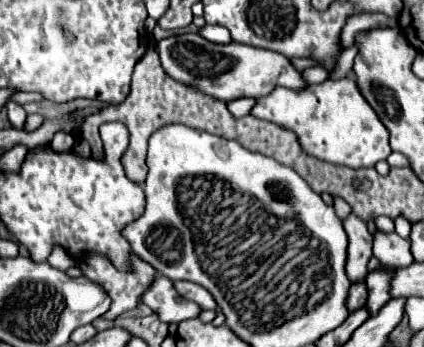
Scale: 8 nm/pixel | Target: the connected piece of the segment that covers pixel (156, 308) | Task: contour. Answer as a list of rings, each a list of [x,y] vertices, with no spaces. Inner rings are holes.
[[[165,276],[155,278],[149,292],[143,294],[143,302],[167,324],[171,322],[179,324],[183,320],[197,318],[201,314],[199,304],[181,298],[171,286],[171,280],[167,280]]]

